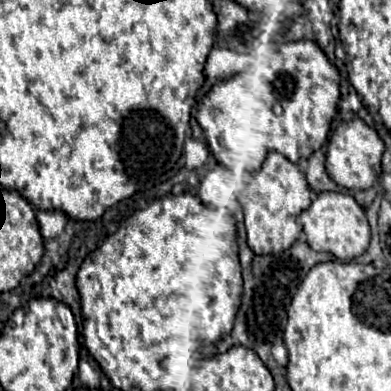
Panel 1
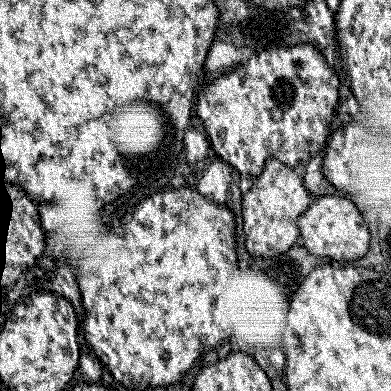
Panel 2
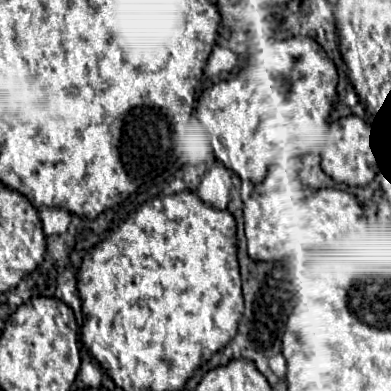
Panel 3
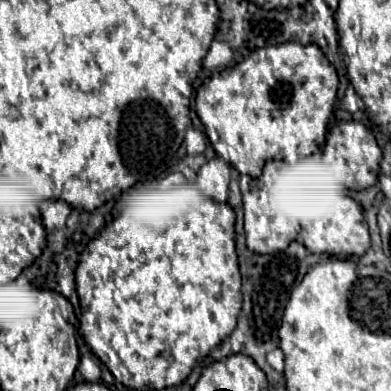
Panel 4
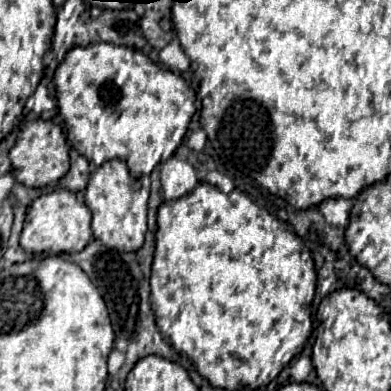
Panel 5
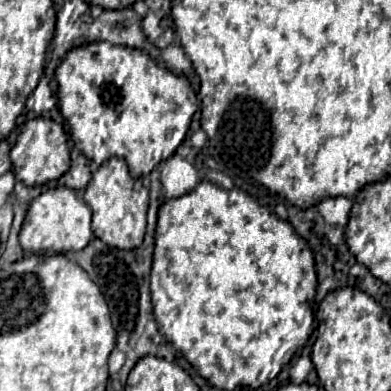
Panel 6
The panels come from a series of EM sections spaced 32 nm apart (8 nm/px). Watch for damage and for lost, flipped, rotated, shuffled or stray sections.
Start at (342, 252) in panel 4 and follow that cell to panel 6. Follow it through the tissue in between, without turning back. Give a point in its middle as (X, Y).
(56, 222)

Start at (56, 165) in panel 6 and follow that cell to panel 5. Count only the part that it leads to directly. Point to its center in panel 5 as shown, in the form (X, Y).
(39, 157)

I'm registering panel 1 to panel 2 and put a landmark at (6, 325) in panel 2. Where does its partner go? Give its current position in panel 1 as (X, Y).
(5, 331)

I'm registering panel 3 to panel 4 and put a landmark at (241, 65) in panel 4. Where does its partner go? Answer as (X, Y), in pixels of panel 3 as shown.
(243, 71)

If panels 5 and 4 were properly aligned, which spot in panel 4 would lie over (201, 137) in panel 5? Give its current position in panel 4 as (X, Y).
(189, 137)

